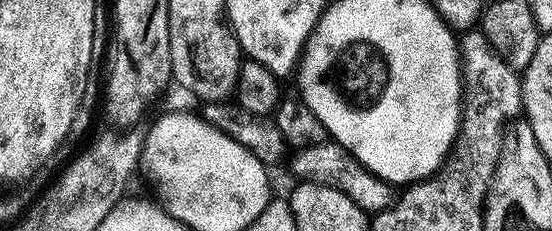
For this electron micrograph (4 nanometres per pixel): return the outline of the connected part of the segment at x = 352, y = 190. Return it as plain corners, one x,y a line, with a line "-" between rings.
328,141
305,147
296,150
290,159
291,171
296,175
294,177
296,180
329,185
345,193
345,197
352,199
358,207
368,213
384,211
397,198
397,191
394,191
396,188
390,182
376,176
370,168
363,165
357,157
353,157
340,143

